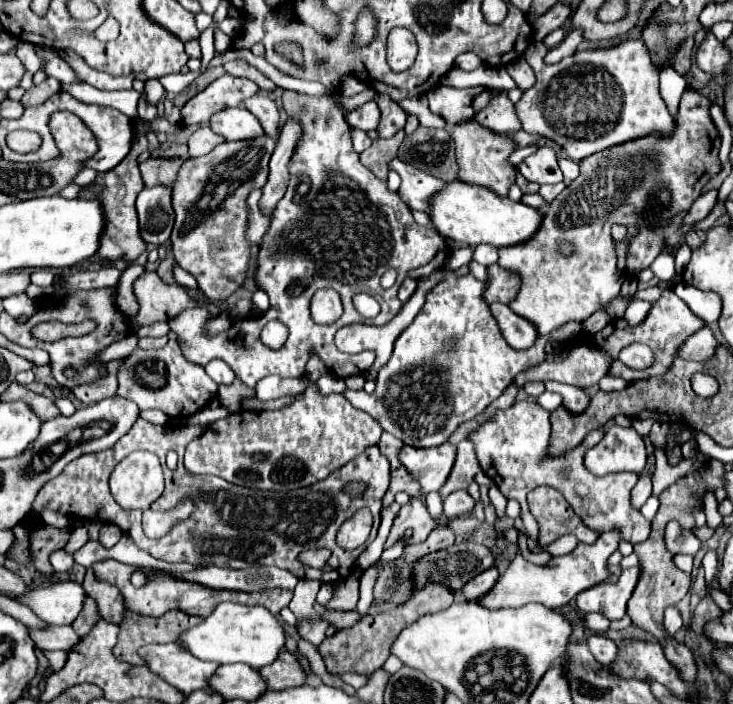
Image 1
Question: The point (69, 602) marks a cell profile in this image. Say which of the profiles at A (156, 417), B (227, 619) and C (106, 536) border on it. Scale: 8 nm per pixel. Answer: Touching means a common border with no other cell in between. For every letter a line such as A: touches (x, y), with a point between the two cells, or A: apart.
A: apart
B: apart
C: apart

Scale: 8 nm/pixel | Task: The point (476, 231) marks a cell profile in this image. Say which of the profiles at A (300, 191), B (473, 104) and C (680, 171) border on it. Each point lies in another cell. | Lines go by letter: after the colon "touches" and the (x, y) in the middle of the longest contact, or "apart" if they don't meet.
A: touches (438, 233)
B: apart
C: touches (530, 238)

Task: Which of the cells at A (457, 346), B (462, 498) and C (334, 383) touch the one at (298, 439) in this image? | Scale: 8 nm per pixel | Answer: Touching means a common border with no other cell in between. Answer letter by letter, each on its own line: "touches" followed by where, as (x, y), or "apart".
A: touches (363, 411)
B: apart
C: touches (325, 392)

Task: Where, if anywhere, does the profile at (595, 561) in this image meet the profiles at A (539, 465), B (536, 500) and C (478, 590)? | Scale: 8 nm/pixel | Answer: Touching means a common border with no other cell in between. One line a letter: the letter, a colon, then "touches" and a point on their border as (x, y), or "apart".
A: touches (613, 529)
B: touches (590, 543)
C: touches (490, 590)

